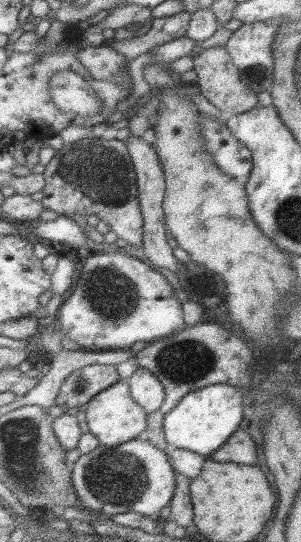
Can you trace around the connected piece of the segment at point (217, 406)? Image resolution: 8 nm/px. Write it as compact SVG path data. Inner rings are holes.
M209 384L194 389L184 395L169 413L164 414L165 439L171 448L195 451L208 460L209 455L213 455L244 424L244 406L244 395L234 385Z

